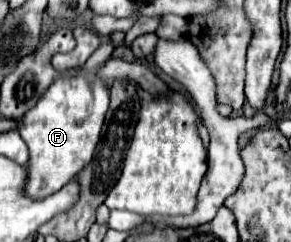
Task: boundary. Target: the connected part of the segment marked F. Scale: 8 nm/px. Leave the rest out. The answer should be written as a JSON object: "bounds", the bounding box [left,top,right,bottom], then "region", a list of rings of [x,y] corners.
{"bounds":[19,72,109,200],"region":[[[81,72],[75,78],[59,78],[47,88],[35,108],[25,112],[19,126],[19,134],[29,148],[29,174],[23,194],[35,200],[47,198],[71,182],[91,162],[107,108],[109,88],[95,76],[95,72]]]}

